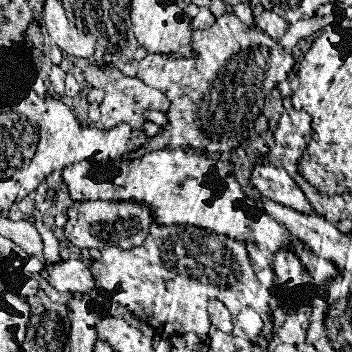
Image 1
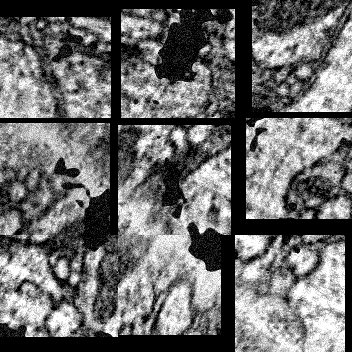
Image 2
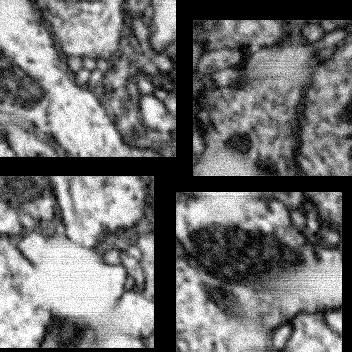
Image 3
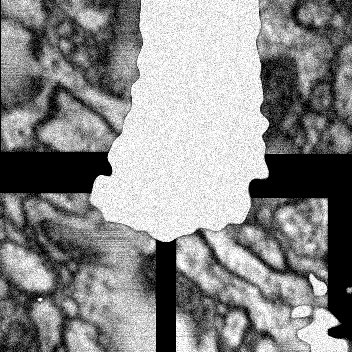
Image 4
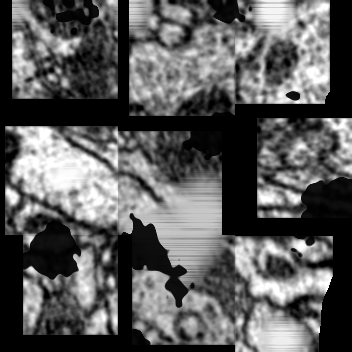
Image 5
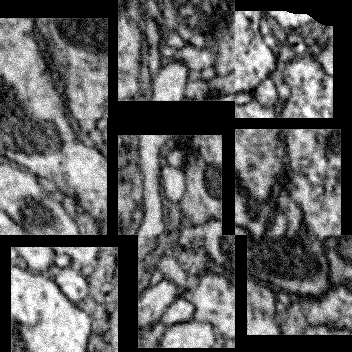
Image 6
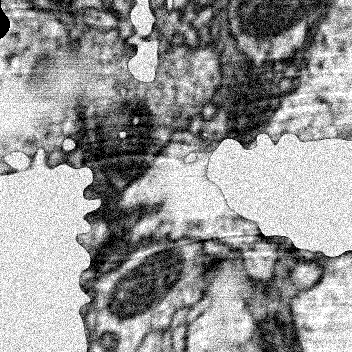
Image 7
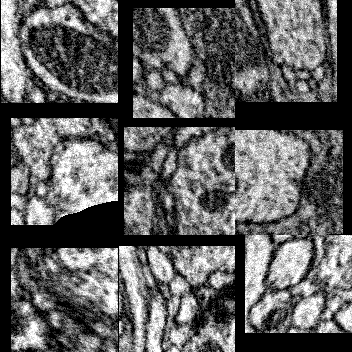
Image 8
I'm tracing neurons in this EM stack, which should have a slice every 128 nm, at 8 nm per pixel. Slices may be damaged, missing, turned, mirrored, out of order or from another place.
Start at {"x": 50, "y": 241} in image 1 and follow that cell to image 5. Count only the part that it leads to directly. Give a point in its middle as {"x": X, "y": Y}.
{"x": 10, "y": 197}

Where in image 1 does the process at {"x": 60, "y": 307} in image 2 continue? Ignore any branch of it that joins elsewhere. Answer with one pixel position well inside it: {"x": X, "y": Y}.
{"x": 289, "y": 267}

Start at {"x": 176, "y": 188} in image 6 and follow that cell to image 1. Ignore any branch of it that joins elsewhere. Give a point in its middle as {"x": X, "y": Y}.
{"x": 126, "y": 100}

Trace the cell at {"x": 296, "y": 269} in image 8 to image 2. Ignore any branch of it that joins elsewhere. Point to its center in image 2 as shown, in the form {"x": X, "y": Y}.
{"x": 173, "y": 319}

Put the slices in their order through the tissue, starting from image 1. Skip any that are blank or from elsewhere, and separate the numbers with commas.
1, 4, 5, 7, 2, 3, 6, 8

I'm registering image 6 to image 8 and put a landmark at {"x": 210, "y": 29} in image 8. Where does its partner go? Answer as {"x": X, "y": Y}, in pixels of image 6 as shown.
{"x": 92, "y": 212}

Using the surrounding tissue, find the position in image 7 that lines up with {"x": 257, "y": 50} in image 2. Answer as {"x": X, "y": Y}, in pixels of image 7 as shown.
{"x": 240, "y": 52}

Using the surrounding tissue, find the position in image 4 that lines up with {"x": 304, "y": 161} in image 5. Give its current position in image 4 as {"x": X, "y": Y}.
{"x": 276, "y": 228}

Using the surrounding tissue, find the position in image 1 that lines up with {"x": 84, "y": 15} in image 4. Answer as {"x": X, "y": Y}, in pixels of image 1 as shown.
{"x": 72, "y": 49}

